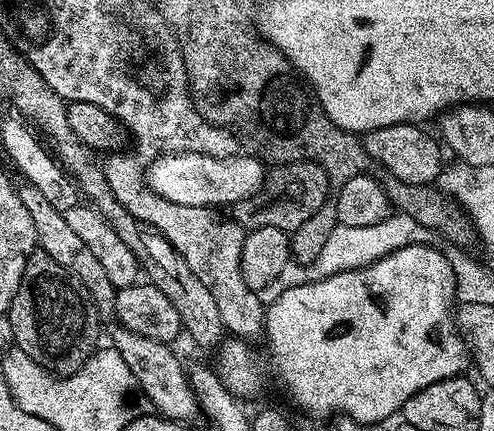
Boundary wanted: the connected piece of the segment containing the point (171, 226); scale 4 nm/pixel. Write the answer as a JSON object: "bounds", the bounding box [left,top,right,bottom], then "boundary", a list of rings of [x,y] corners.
{"bounds":[100,152,266,342],"boundary":[[[114,152],[101,161],[100,167],[116,202],[145,224],[151,224],[162,237],[171,244],[184,262],[188,262],[188,270],[208,286],[212,298],[220,309],[222,327],[231,337],[247,342],[261,337],[266,323],[266,308],[259,293],[253,292],[244,282],[242,273],[242,251],[246,241],[247,229],[237,219],[225,220],[217,211],[207,208],[189,208],[187,205],[177,205],[153,191],[147,183],[147,178],[139,175],[136,166],[130,159],[124,158],[124,153]]]}

